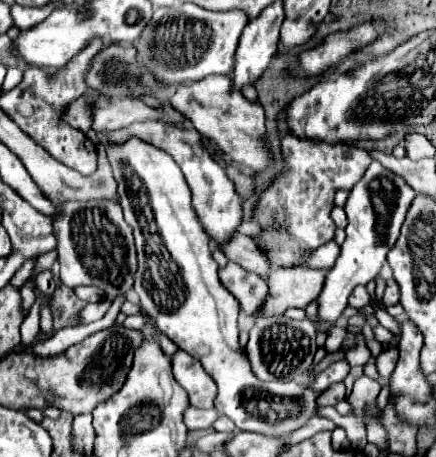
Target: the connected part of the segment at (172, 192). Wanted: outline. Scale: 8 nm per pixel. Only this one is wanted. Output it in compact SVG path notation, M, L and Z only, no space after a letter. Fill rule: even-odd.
M127 138L119 146L107 144L107 158L113 168L113 176L119 184L119 204L123 208L125 220L135 232L137 242L137 258L139 268L135 272L135 292L139 294L139 302L143 310L151 318L155 318L157 326L185 352L193 354L207 374L211 374L217 382L219 394L215 398L215 408L231 418L239 430L259 432L265 436L285 436L293 430L307 424L307 420L315 414L315 392L311 388L303 388L295 382L261 382L249 366L247 354L239 348L239 330L237 330L237 316L239 316L239 302L233 294L221 284L217 276L217 262L209 250L209 238L191 206L191 190L173 162L173 158L141 138Z

